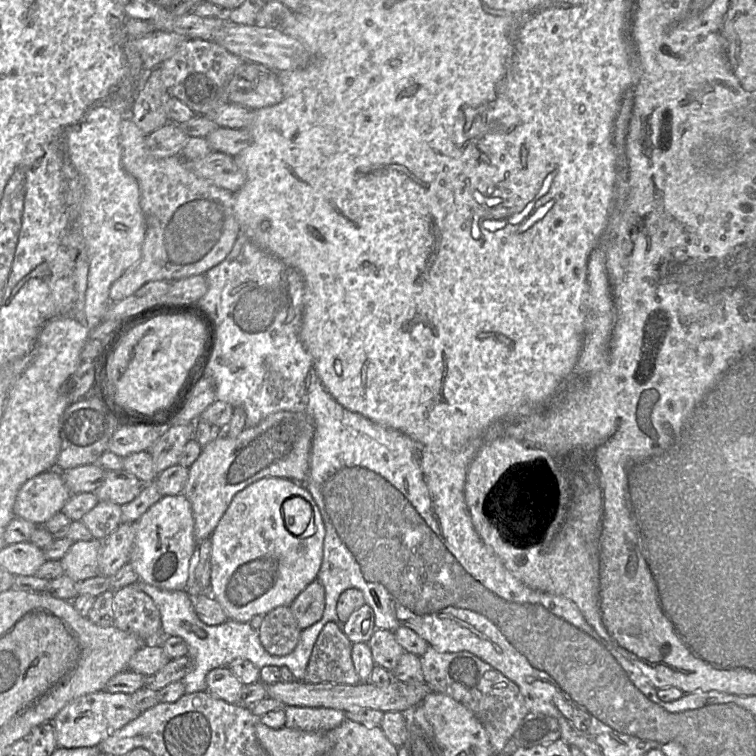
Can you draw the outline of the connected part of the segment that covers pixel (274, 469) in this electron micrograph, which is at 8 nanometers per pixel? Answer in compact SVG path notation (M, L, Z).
M280 411L274 414L269 415L265 419L263 419L258 425L254 427L246 427L239 435L235 437L229 437L225 434L221 434L218 438L208 443L206 446L202 448L202 451L199 457L195 460L195 462L189 468L189 477L186 482L186 485L183 489L183 494L190 502L193 518L194 518L194 537L196 539L197 546L203 540L210 538L215 527L220 521L221 517L227 510L230 505L233 497L242 489L250 485L251 483L264 478L264 477L282 477L287 479L292 479L294 481L305 483L308 479L310 472L310 455L311 455L311 447L313 436L315 432L315 425L312 418L304 412L290 412L290 411Z

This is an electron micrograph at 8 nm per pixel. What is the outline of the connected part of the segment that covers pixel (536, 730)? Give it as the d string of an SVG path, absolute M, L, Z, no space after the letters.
M528 712L512 738L518 748L551 744L561 738L561 728L558 721L551 716Z

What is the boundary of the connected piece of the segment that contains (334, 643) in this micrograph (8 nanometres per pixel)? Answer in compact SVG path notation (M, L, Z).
M327 622L314 644L303 681L311 684L361 683L352 661L352 644L334 622Z

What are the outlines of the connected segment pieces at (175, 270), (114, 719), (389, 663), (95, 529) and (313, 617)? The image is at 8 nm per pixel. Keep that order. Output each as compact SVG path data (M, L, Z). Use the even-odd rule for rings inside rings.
M130 118L122 120L120 130L122 163L125 170L139 184L140 205L146 221L146 234L140 259L111 285L110 302L122 300L149 281L172 282L193 275L205 274L225 260L241 235L241 227L234 212L234 193L197 176L181 156L156 158L147 148L147 136Z
M99 691L74 699L51 722L56 731L58 747L92 747L98 746L103 740L136 719L141 713L135 707L131 695Z
M376 628L367 644L371 649L375 664L392 673L404 653L404 649L395 639L394 633Z
M99 501L95 507L82 516L80 521L90 530L93 538L103 540L122 523L121 515L121 505Z
M316 578L298 594L289 606L301 630L311 626L322 617L324 612L324 586Z

